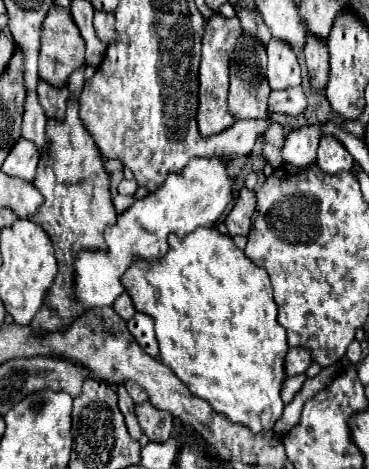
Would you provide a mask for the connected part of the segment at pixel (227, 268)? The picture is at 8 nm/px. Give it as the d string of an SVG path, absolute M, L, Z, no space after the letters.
M196 228L194 232L190 232L188 236L184 236L182 240L172 234L170 240L170 250L164 258L156 258L156 260L134 260L130 264L130 268L126 270L124 274L124 288L126 292L130 294L132 298L132 304L138 312L142 314L148 314L150 318L154 318L154 330L156 330L156 340L160 344L160 362L166 364L188 388L194 396L206 400L214 412L218 414L224 414L228 420L232 420L234 424L242 424L242 426L248 426L252 432L260 432L262 424L260 424L260 414L264 408L272 408L272 416L274 418L280 418L282 416L282 410L284 410L284 404L282 404L282 398L280 398L280 388L282 388L282 382L286 380L286 374L284 374L284 356L288 352L288 342L286 342L286 332L284 328L280 328L276 316L278 316L278 306L274 304L272 300L272 284L270 284L270 276L268 272L264 272L264 268L252 264L252 260L248 260L244 256L244 252L240 248L236 248L236 244L232 242L230 236L226 234L220 234L216 228Z

